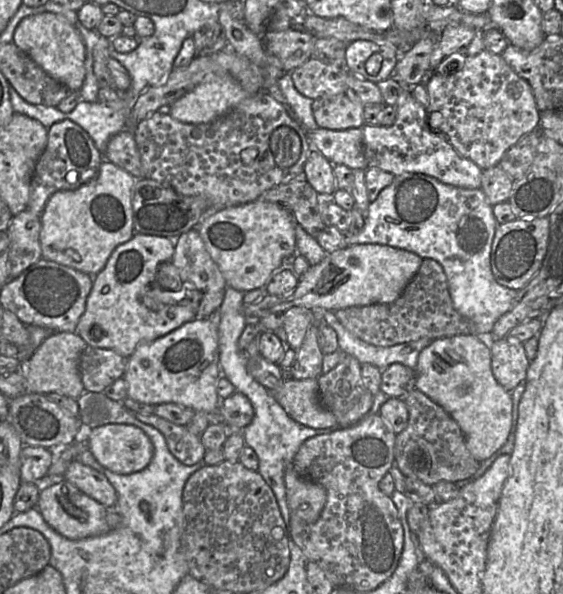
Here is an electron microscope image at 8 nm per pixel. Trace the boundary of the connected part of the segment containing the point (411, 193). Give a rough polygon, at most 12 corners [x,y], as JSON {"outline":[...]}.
{"outline":[[404,172],[347,245],[438,261],[489,341],[518,291],[497,283],[481,188]]}

